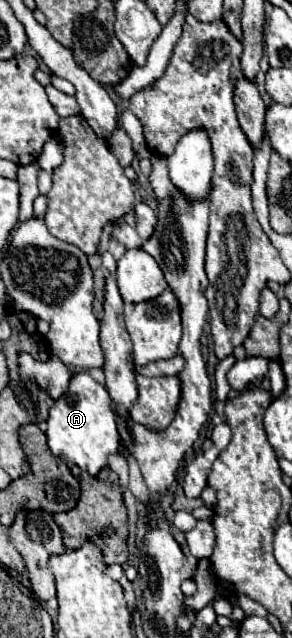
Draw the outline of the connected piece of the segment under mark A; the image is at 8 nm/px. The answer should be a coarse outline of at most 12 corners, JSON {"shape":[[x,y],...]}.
{"shape":[[75,373],[49,409],[51,453],[97,475],[121,447],[107,389]]}

